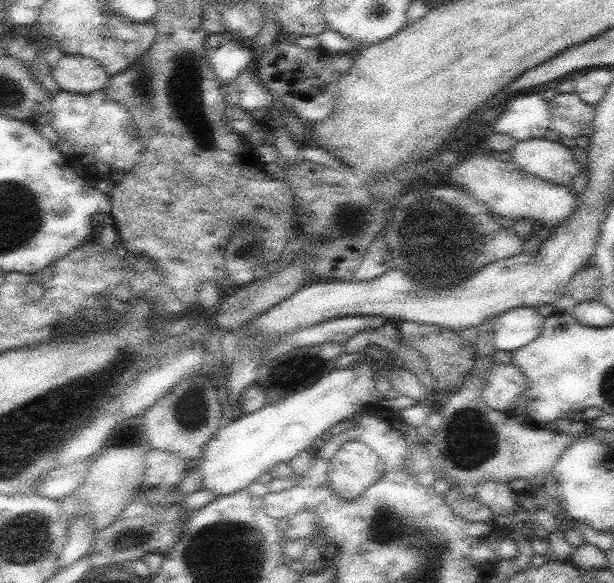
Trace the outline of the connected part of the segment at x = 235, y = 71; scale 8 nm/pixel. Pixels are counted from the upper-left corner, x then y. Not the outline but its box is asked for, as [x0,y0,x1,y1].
[210,37,254,84]

